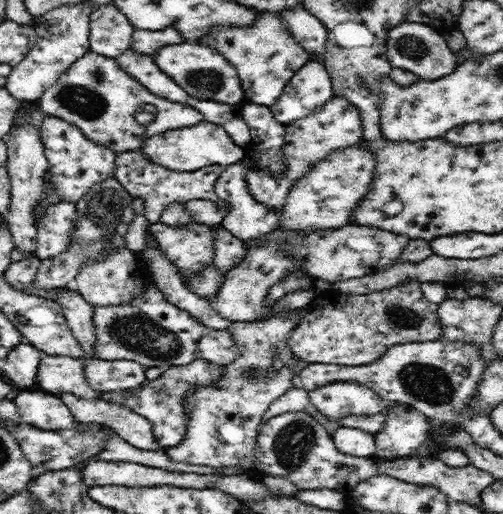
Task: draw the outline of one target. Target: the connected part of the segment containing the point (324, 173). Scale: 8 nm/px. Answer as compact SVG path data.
M364 142L332 150L328 156L316 162L306 176L300 177L292 185L282 209L284 220L279 227L297 232L316 232L316 229L336 229L352 225L356 204L370 192L374 170L374 158Z

